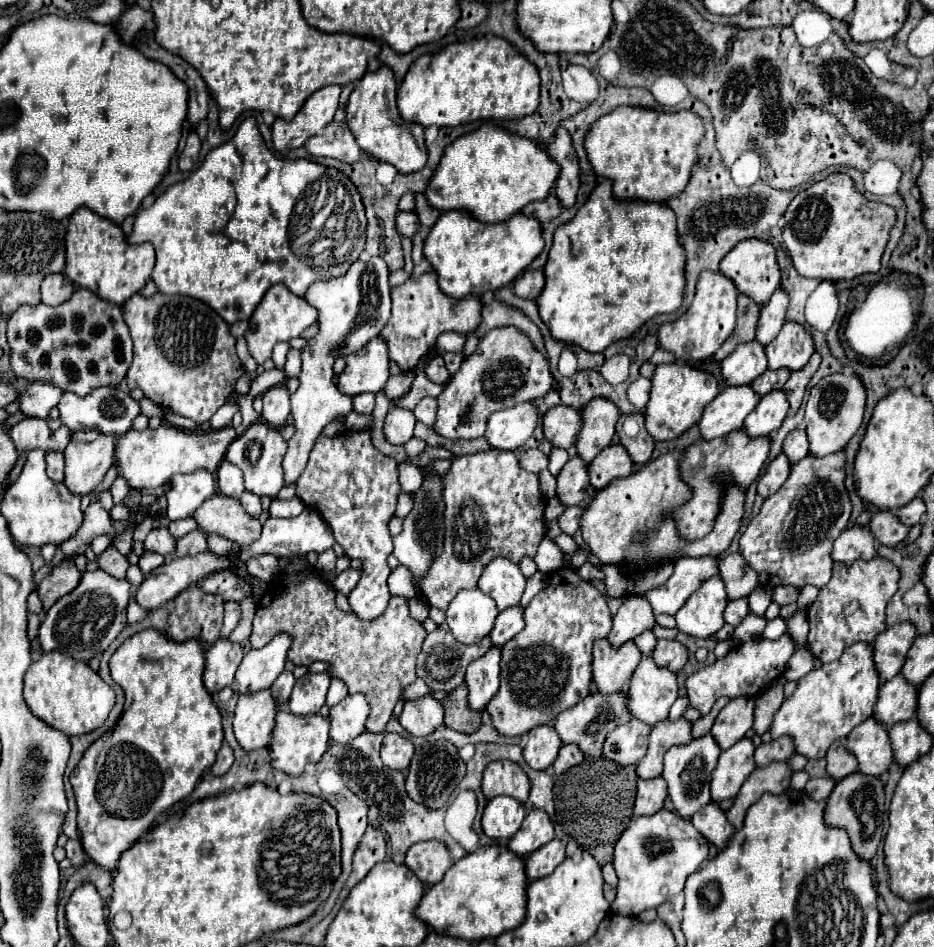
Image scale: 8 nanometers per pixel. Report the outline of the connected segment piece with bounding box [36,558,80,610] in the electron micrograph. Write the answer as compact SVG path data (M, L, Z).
M64 558L60 564L56 564L52 568L52 572L36 588L36 592L44 604L44 610L48 610L64 594L72 592L78 586L78 582L80 582L80 572L72 558Z

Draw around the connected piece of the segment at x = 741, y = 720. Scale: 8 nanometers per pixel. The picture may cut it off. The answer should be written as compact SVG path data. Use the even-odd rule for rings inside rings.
M732 698L726 708L716 716L712 736L722 750L734 746L752 728L754 722L754 698Z

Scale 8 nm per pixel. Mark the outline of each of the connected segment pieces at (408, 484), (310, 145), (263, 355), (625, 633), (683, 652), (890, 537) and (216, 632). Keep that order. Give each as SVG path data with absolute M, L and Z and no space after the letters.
M400 462L400 464L398 464L398 472L400 472L402 492L412 494L412 492L420 486L420 480L422 480L420 468L418 468L416 464L410 464L410 462Z
M336 120L326 124L322 134L312 136L304 144L304 148L312 156L328 156L328 158L344 160L344 162L356 162L360 160L360 154L362 154L348 124L336 122Z
M274 284L262 298L262 302L258 304L258 308L254 310L252 318L250 318L250 326L244 334L246 344L248 344L248 352L252 354L252 358L258 364L264 364L270 356L272 356L272 348L278 342L290 342L292 338L298 338L308 326L312 326L318 320L318 310L308 304L304 298L292 294L284 284Z
M628 596L620 610L614 616L614 628L608 634L612 646L620 646L628 640L634 640L644 630L650 630L656 624L652 606L644 596Z
M658 640L654 648L654 662L672 672L682 670L688 660L688 648L678 640Z
M880 510L872 516L868 528L872 530L874 538L880 542L880 544L886 544L886 546L896 546L900 542L906 540L908 536L908 526L902 524L898 520L898 516L890 510Z
M192 584L174 602L174 610L168 614L168 636L172 640L184 642L198 636L212 644L220 638L224 600L218 594L208 594L198 584Z

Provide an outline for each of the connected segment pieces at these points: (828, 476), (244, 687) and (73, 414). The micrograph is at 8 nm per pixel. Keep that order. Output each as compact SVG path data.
M844 450L834 452L832 456L826 456L826 458L806 456L804 460L792 466L790 476L782 484L780 492L764 500L760 514L752 518L752 522L748 524L746 532L740 538L740 554L760 574L760 584L770 584L770 586L790 584L796 588L802 588L806 584L822 588L828 584L832 576L832 542L840 536L844 528L848 528L848 520L852 512L844 478L846 478Z
M280 632L276 640L270 640L264 648L250 650L236 672L238 692L246 694L270 688L274 680L284 672L290 646L292 646L292 636Z
M118 386L94 388L84 398L74 394L74 392L66 392L64 400L60 400L60 404L58 404L58 410L60 410L62 424L66 424L72 432L78 432L78 430L98 430L102 434L106 434L106 432L116 432L116 434L128 432L132 420L140 414L138 402L132 400L126 392L122 392Z

